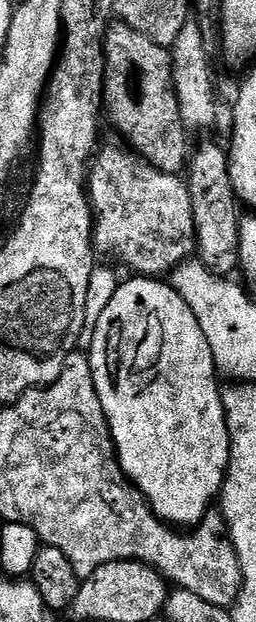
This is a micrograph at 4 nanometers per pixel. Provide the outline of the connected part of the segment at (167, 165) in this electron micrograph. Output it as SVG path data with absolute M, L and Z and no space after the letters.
M116 21L110 26L103 41L105 47L106 73L103 81L103 104L112 113L112 121L130 141L133 152L145 158L166 174L181 174L189 164L192 145L188 143L189 130L180 117L179 100L176 99L174 84L171 82L172 69L169 48L158 45L148 36L133 29L124 22Z

